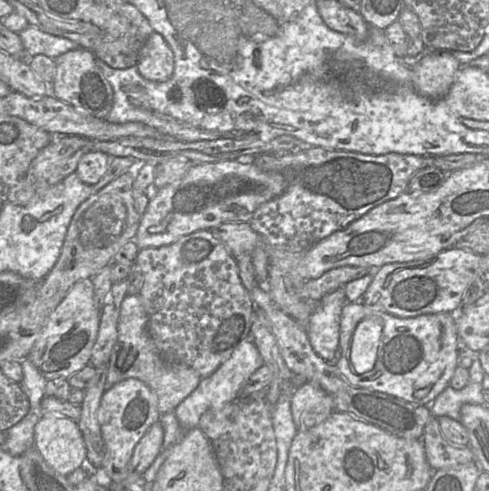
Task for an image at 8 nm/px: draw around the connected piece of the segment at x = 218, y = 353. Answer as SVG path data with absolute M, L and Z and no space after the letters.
M199 230L180 237L171 244L140 249L136 256L137 265L142 274L142 288L140 298L148 316L148 332L160 355L167 362L182 363L194 369L201 378L211 375L222 363L224 363L233 353L235 348L245 339L251 340L251 326L255 305L249 292L239 276L238 262L234 258L224 243L215 235L213 230Z

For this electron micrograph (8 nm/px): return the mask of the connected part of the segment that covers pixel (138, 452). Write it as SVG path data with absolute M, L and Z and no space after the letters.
M160 421L150 426L134 448L132 457L127 465L129 474L143 474L159 455L164 439L164 428Z

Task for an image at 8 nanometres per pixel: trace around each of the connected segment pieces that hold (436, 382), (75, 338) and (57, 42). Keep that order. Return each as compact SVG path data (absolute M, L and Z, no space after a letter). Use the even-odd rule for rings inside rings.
M346 301L341 310L337 359L333 363L350 385L389 394L407 402L430 404L454 375L459 360L460 339L455 314L435 313L416 317L398 317L362 302Z
M85 278L76 282L52 311L27 356L47 380L67 379L89 364L98 334L100 310L95 299L92 280Z
M32 25L20 31L18 35L27 59L28 57L43 54L55 60L69 50L79 48L75 42L69 39L45 33Z

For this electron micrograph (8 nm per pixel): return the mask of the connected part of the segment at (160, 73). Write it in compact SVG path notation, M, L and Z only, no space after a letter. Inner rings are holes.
M153 32L141 48L136 63L139 74L153 82L165 82L173 74L174 53L164 37Z

